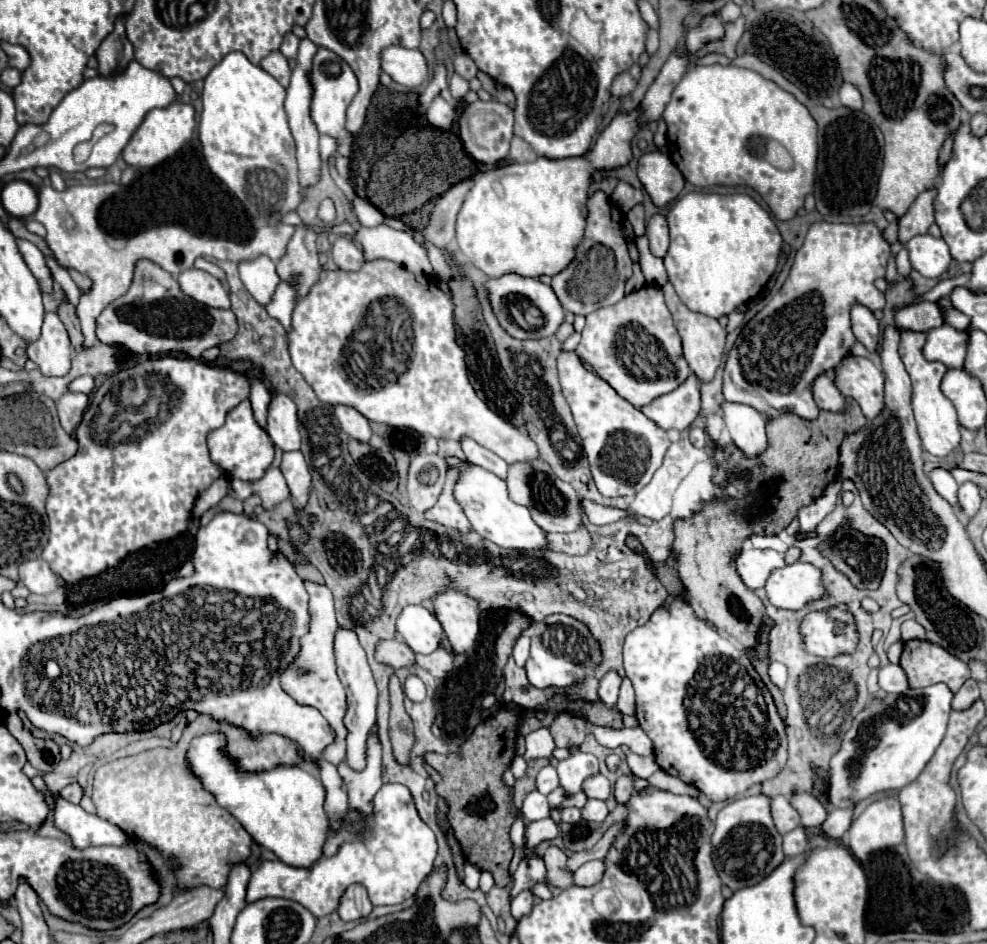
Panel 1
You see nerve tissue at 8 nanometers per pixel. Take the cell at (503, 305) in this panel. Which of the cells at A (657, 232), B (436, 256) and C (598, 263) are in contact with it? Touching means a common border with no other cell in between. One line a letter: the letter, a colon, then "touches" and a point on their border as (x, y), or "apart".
A: apart
B: apart
C: touches (558, 299)

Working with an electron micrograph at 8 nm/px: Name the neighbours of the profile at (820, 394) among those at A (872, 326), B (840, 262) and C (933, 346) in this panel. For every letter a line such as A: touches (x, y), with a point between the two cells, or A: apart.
A: apart
B: touches (812, 390)
C: apart

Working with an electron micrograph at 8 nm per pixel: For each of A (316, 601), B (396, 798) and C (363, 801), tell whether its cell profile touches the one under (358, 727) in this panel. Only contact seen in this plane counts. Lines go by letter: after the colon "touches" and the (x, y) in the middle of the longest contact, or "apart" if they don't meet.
A: touches (345, 694)
B: apart
C: touches (365, 755)

